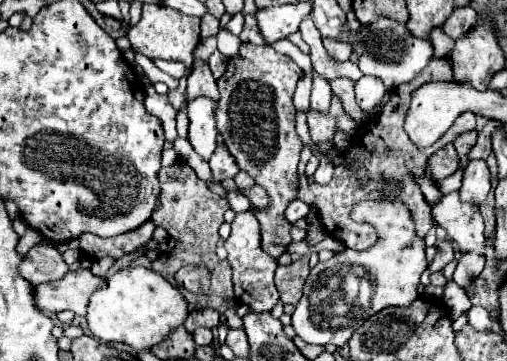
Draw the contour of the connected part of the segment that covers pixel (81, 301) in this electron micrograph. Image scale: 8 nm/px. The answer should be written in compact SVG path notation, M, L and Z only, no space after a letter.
M90 269L68 271L64 279L34 285L36 307L40 307L40 311L50 311L50 313L70 309L76 315L84 315L90 295L102 285L102 281L104 279L94 277Z

